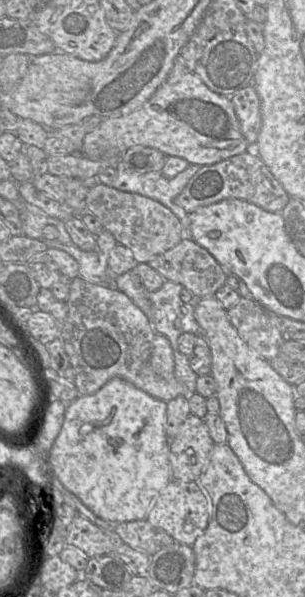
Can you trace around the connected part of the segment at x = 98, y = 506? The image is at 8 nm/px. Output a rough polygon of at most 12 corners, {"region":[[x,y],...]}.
{"region":[[122,378],[66,409],[52,471],[146,519],[172,480],[167,402]]}

